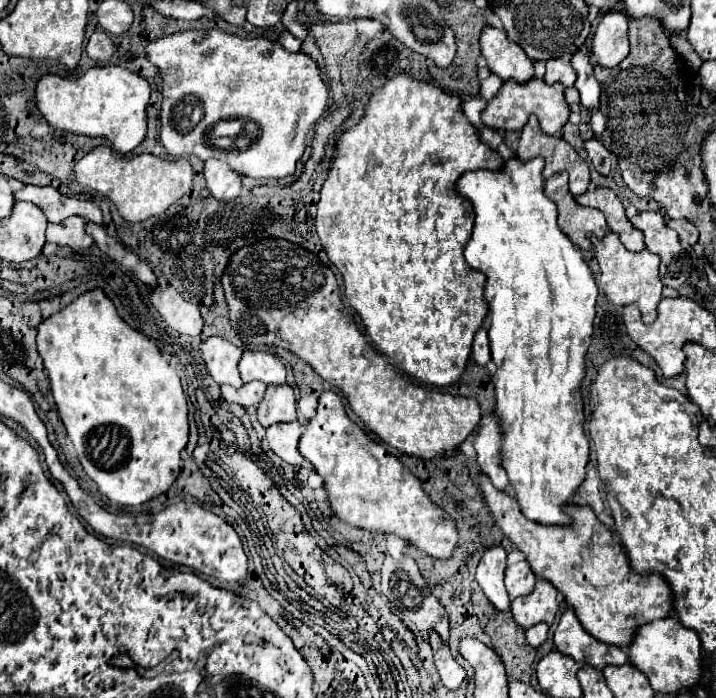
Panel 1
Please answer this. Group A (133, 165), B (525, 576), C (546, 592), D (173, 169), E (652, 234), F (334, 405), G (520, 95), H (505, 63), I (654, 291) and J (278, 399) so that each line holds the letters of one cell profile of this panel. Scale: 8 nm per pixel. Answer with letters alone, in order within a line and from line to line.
A D
B
C
E
F
G
H
I
J

